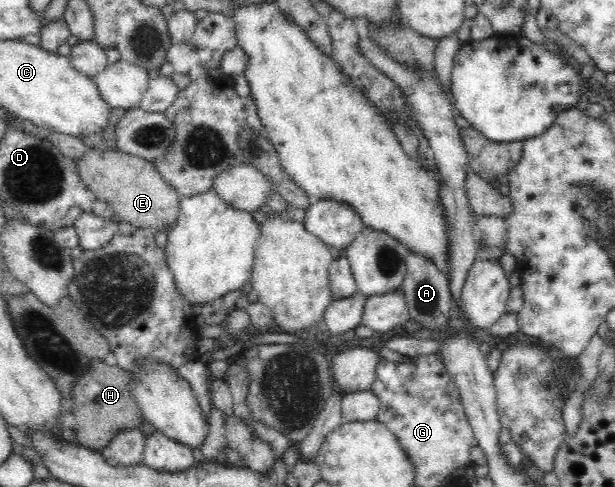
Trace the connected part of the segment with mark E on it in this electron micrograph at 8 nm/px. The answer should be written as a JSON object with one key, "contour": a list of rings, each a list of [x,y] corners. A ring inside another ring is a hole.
{"contour":[[[88,148],[88,154],[75,162],[80,178],[90,192],[93,192],[98,200],[107,202],[121,221],[127,222],[134,229],[146,229],[154,234],[172,231],[180,214],[180,196],[178,191],[164,180],[154,163],[118,150],[96,148]]]}

